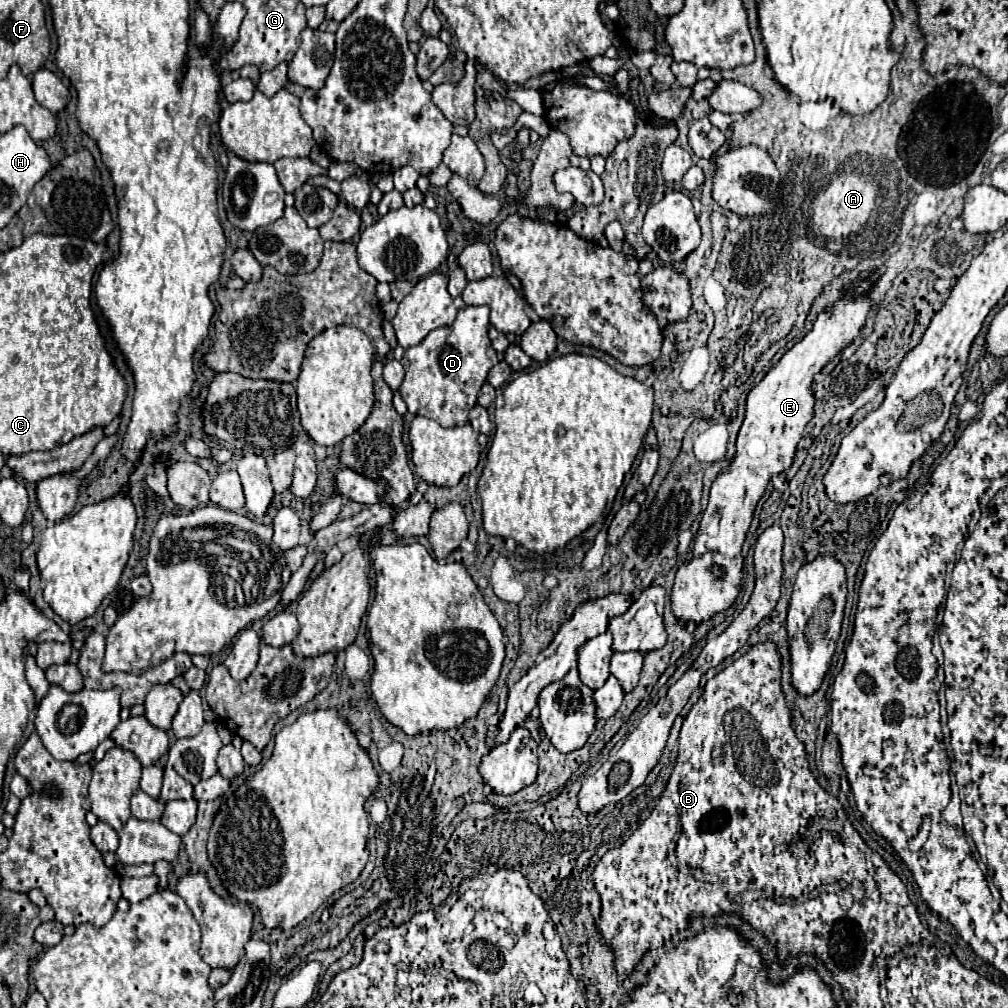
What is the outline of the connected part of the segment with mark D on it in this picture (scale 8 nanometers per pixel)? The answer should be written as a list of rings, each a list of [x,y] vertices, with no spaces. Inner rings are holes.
[[[465,306],[459,310],[453,324],[437,328],[427,338],[405,350],[403,366],[405,380],[401,384],[401,398],[405,400],[411,414],[437,420],[443,428],[463,426],[469,410],[477,404],[477,394],[485,384],[487,372],[497,362],[489,338],[489,308],[487,306]]]

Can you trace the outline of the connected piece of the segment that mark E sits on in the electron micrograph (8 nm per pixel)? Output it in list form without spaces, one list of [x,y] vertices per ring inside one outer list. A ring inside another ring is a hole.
[[[851,290],[843,300],[831,306],[831,312],[819,314],[813,322],[813,330],[789,352],[785,352],[777,366],[773,366],[749,392],[747,414],[737,436],[737,452],[733,462],[715,478],[691,554],[675,574],[671,610],[681,624],[701,624],[735,604],[743,580],[743,542],[751,526],[755,506],[765,494],[771,476],[781,474],[793,464],[797,442],[801,440],[807,422],[813,418],[813,376],[841,348],[857,338],[865,324],[869,306],[871,300],[867,294],[855,300]]]

